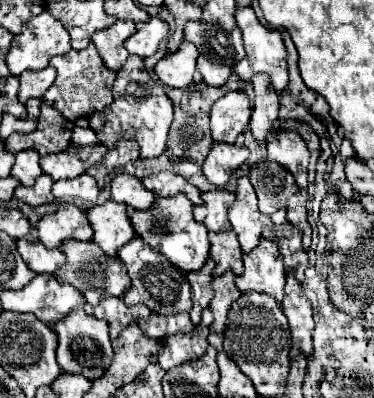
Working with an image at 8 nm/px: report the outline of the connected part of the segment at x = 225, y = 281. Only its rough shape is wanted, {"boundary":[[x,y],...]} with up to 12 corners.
{"boundary":[[234,273],[212,279],[210,329],[222,333],[230,305],[240,297]]}

